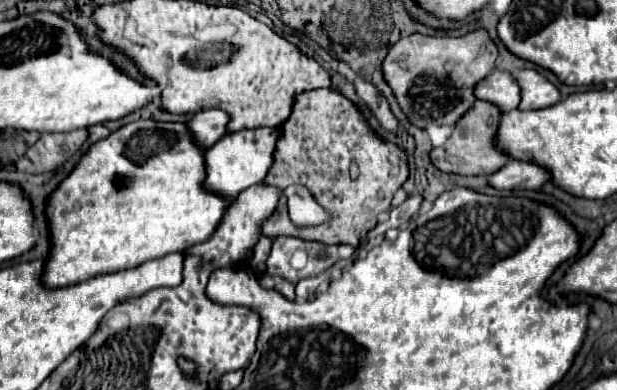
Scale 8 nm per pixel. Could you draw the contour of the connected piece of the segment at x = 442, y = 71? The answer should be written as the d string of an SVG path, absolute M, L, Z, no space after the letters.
M476 29L460 37L430 37L414 33L400 39L388 51L384 59L384 77L414 125L426 129L430 125L442 125L442 119L444 125L452 125L476 101L474 87L496 67L496 57L498 47L486 29Z

